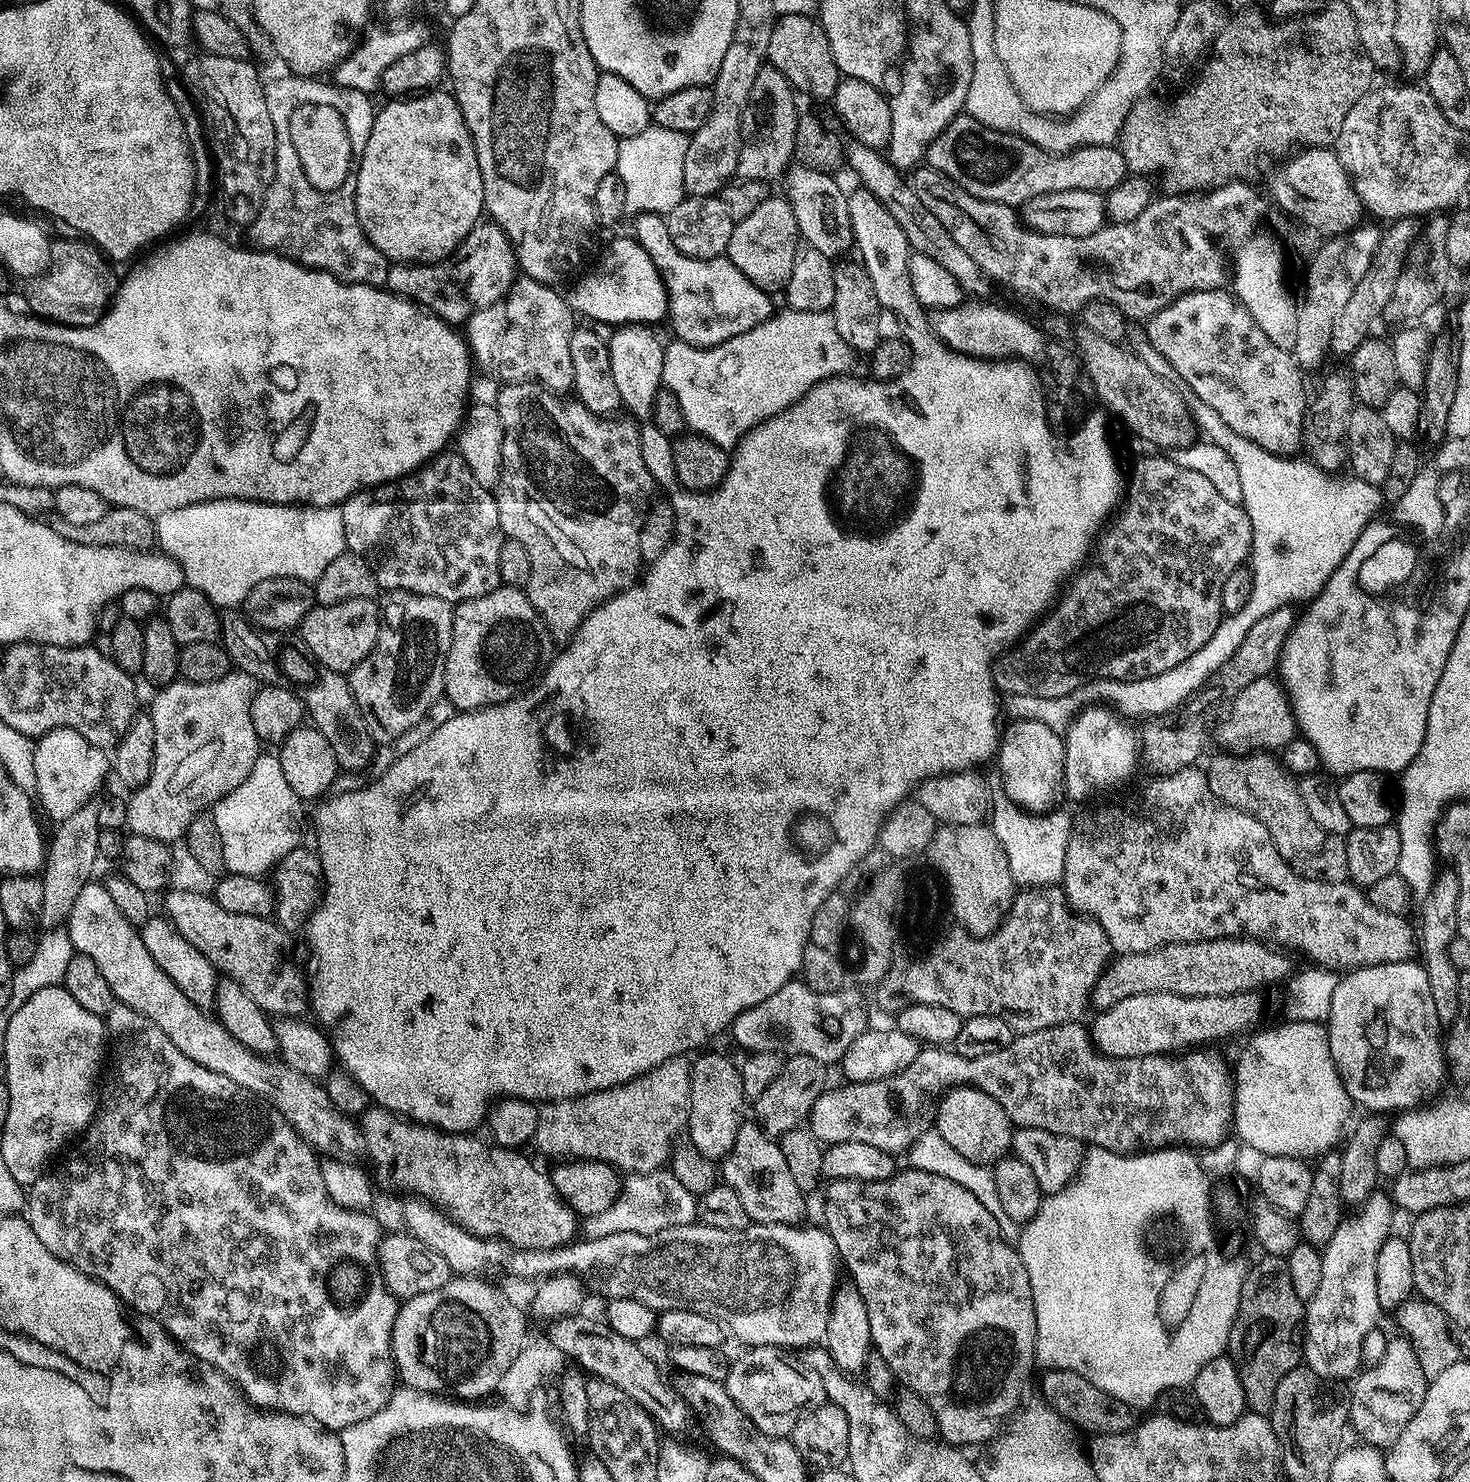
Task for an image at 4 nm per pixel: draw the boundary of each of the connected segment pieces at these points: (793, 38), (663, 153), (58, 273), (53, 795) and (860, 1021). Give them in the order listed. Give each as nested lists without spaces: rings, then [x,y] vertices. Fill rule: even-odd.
[[[786,14],[775,21],[767,63],[777,68],[797,93],[805,92],[808,96],[824,96],[830,98],[840,85],[842,74],[834,62],[834,54],[830,50],[830,38],[826,38],[826,30],[819,19],[811,15]]]
[[[649,126],[620,140],[616,172],[626,185],[626,213],[629,217],[635,218],[644,212],[667,214],[685,199],[682,166],[686,166],[689,139],[687,132]]]
[[[84,256],[57,259],[40,276],[29,276],[23,281],[27,311],[41,320],[51,320],[69,326],[84,326],[104,315],[110,304],[108,284],[96,273],[96,268]]]
[[[55,728],[54,730],[50,730],[46,735],[39,737],[35,741],[36,749],[34,750],[34,778],[36,779],[36,787],[34,789],[35,799],[38,801],[40,799],[40,804],[44,807],[44,812],[46,815],[52,819],[52,822],[59,822],[66,818],[70,818],[72,814],[78,812],[78,810],[82,810],[83,807],[91,805],[93,803],[92,795],[95,794],[96,791],[99,790],[100,787],[104,784],[104,779],[107,776],[110,776],[110,756],[105,749],[99,748],[98,746],[94,746],[90,742],[86,742],[86,738],[82,738],[82,734],[78,734],[74,730],[70,730],[69,728]]]
[[[789,982],[782,990],[774,990],[766,1002],[750,1006],[732,1024],[733,1036],[745,1049],[745,1053],[779,1052],[781,1056],[806,1054],[818,1058],[818,1062],[832,1066],[841,1060],[854,1038],[869,1027],[868,1012],[864,1000],[856,992],[841,990],[830,994],[818,994],[803,982]]]

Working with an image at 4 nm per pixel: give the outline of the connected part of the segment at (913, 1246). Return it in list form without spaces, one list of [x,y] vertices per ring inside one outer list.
[[[908,1166],[897,1170],[885,1180],[834,1180],[824,1192],[823,1227],[830,1234],[836,1247],[839,1263],[848,1267],[851,1283],[855,1284],[862,1302],[866,1302],[866,1314],[870,1318],[870,1334],[873,1349],[886,1358],[890,1370],[903,1387],[918,1394],[930,1406],[930,1414],[936,1423],[936,1431],[943,1443],[953,1446],[964,1444],[987,1445],[1005,1427],[1004,1419],[1015,1410],[1024,1396],[1024,1387],[1032,1376],[1032,1367],[1037,1367],[1036,1358],[1036,1311],[1034,1294],[1030,1290],[1030,1274],[1022,1262],[1019,1251],[1004,1235],[1004,1231],[994,1222],[994,1214],[965,1190],[958,1182],[942,1178],[942,1174],[928,1174],[926,1170]]]

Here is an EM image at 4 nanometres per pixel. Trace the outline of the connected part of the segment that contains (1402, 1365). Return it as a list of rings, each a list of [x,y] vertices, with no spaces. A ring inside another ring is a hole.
[[[1393,1335],[1386,1346],[1386,1354],[1382,1354],[1382,1362],[1372,1368],[1364,1368],[1351,1381],[1352,1392],[1350,1388],[1348,1396],[1351,1431],[1356,1431],[1365,1444],[1381,1450],[1391,1449],[1410,1418],[1414,1418],[1418,1406],[1422,1406],[1429,1379],[1426,1373],[1420,1371],[1418,1354],[1414,1354],[1411,1341],[1403,1335]]]

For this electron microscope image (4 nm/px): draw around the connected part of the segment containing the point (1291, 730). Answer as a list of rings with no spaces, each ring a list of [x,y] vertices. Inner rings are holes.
[[[1263,676],[1250,686],[1246,686],[1231,697],[1232,705],[1228,708],[1228,717],[1220,724],[1216,736],[1220,739],[1221,749],[1232,754],[1247,754],[1261,750],[1272,754],[1283,750],[1291,740],[1297,739],[1296,715],[1288,702],[1288,694],[1281,681],[1272,676]]]

